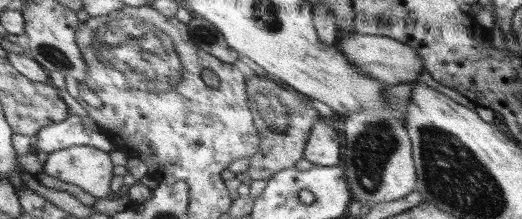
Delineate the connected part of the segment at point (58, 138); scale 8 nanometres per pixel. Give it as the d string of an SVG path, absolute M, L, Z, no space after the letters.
M76 114L69 115L64 121L52 123L36 134L36 149L46 155L75 145L89 145L102 151L116 149L109 135L84 128Z

